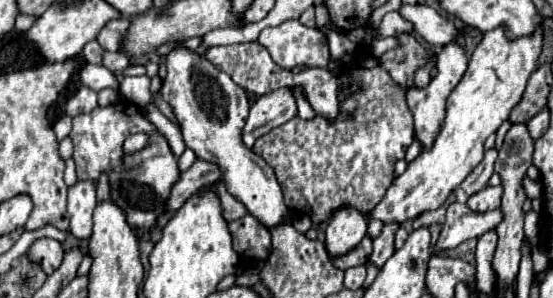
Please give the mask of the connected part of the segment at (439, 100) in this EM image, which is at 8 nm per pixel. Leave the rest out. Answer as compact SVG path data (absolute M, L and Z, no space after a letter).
M456 41L448 43L436 61L436 67L438 67L438 75L430 81L430 85L426 89L408 89L408 95L406 95L408 107L414 113L416 137L422 141L424 147L430 147L430 143L434 143L434 135L438 135L438 127L442 125L442 119L446 115L446 99L452 93L452 89L458 85L462 75L466 73L468 59L464 55L464 49L460 45L456 45Z

